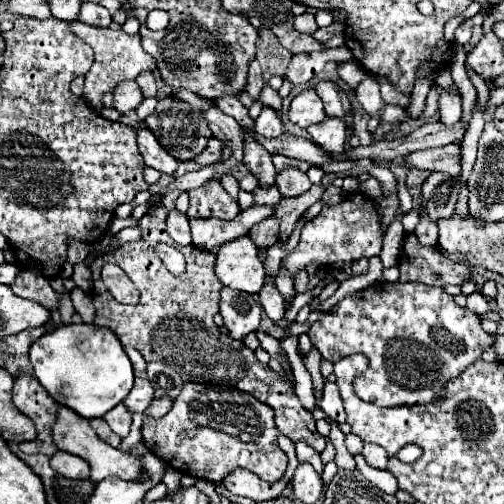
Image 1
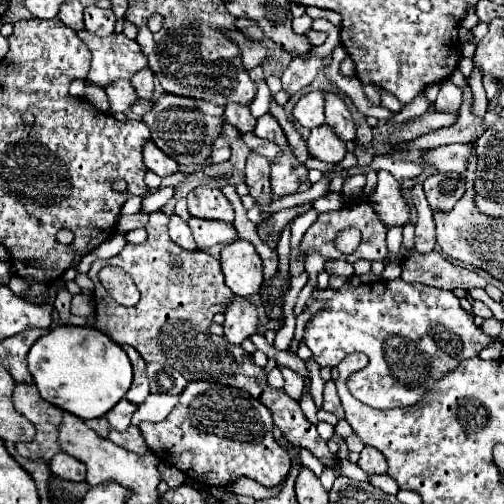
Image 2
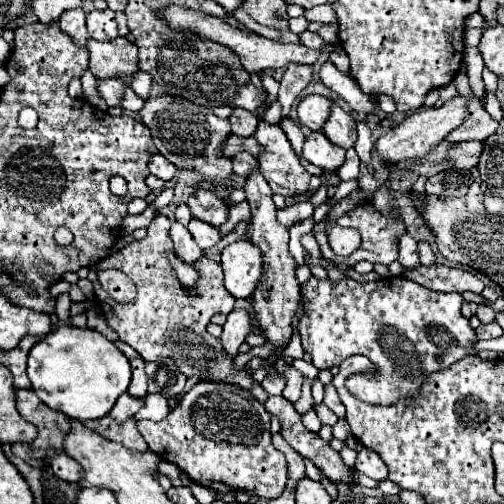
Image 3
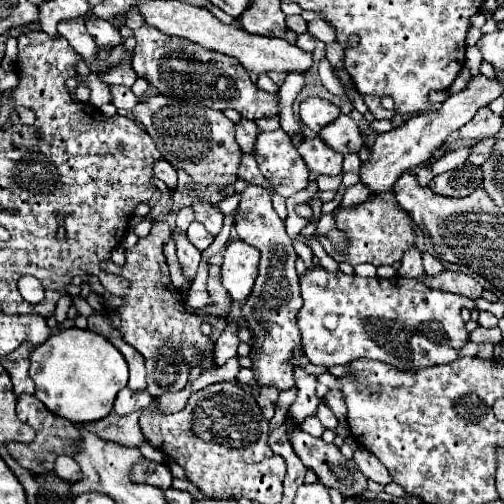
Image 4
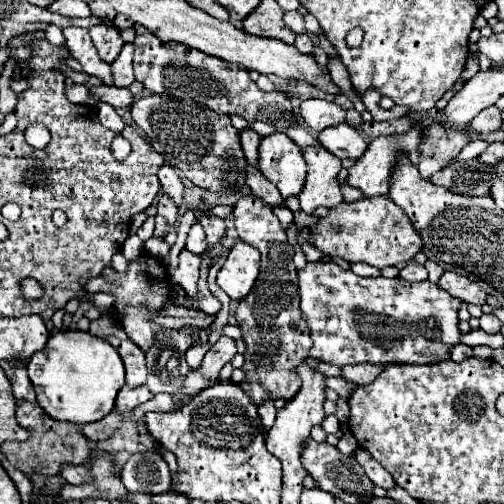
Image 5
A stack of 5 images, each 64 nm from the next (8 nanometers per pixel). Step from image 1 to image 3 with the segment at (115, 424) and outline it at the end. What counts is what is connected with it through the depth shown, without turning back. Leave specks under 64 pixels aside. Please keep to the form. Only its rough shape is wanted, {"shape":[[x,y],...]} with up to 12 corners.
{"shape":[[124,392],[110,416],[126,422],[144,406],[144,398]]}

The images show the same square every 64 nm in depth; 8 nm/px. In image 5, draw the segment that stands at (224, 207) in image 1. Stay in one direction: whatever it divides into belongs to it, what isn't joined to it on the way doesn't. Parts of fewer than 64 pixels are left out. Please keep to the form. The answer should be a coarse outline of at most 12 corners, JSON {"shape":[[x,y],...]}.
{"shape":[[198,216],[208,246],[226,234],[222,218]]}

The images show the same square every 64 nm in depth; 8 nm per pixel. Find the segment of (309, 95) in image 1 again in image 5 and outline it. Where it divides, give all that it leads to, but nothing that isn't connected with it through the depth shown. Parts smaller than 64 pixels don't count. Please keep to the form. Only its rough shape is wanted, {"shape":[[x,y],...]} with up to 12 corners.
{"shape":[[330,100],[302,102],[302,118],[314,132],[338,126],[346,112]]}

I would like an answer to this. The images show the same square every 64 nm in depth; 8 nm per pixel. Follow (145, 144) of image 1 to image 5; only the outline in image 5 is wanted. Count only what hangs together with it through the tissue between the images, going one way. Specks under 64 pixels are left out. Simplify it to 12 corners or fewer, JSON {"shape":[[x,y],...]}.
{"shape":[[162,166],[158,178],[162,192],[180,206],[184,184],[174,168]]}

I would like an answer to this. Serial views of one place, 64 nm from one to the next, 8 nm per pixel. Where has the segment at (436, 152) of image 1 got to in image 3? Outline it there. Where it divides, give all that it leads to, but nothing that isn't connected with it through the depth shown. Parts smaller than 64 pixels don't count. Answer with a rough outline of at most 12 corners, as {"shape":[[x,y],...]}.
{"shape":[[484,142],[456,144],[446,160],[454,168],[478,166]]}

